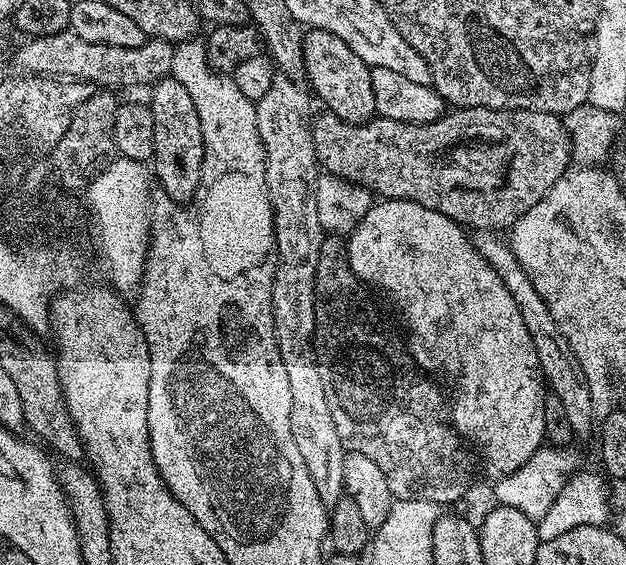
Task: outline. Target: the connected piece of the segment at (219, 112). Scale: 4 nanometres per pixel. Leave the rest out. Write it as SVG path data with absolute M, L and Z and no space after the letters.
M201 38L182 40L174 47L169 76L185 87L185 93L189 95L197 111L205 157L195 198L182 207L185 208L182 212L174 214L170 228L154 227L148 237L144 268L140 272L140 283L135 292L135 319L141 327L141 334L149 351L146 430L149 432L149 452L153 456L153 464L169 493L197 520L197 525L214 539L217 537L217 524L261 524L261 468L265 468L265 464L273 464L273 460L277 460L277 452L281 452L281 440L277 440L277 432L273 432L273 428L269 428L269 424L261 420L261 414L265 418L289 418L291 389L287 386L287 370L283 370L283 362L279 358L279 350L273 338L273 211L265 193L265 151L261 149L261 139L255 126L254 101L243 98L232 75L214 71L205 53L205 40Z

